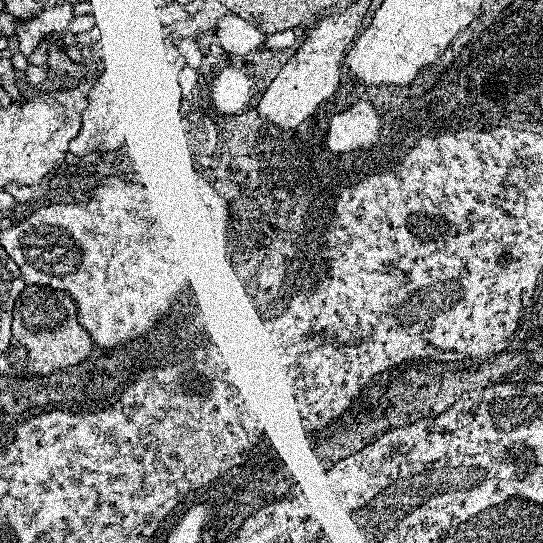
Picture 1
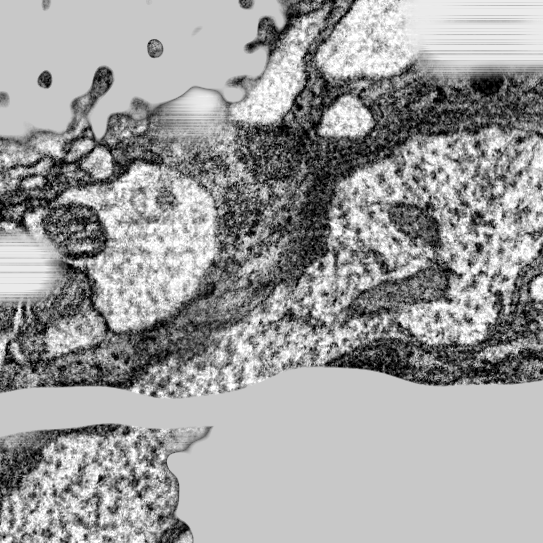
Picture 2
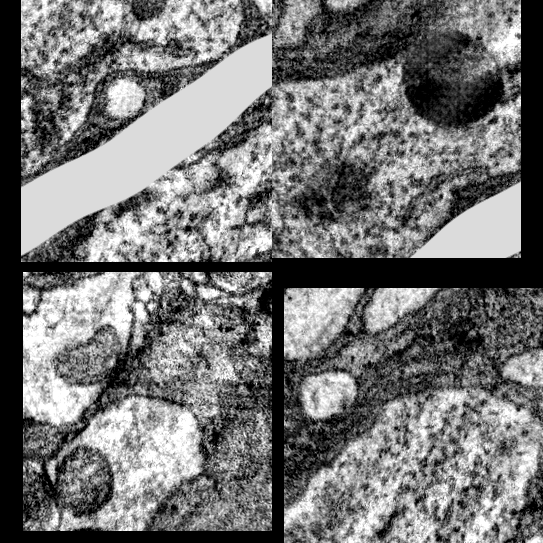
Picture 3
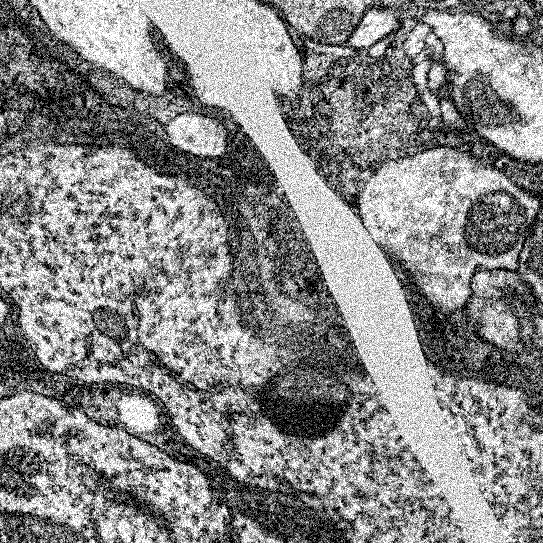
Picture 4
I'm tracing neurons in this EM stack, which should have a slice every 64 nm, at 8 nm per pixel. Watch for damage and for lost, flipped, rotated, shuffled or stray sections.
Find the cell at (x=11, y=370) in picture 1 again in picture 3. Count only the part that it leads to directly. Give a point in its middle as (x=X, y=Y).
(x=281, y=24)

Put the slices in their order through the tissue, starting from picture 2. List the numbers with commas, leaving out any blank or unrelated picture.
2, 1, 4, 3

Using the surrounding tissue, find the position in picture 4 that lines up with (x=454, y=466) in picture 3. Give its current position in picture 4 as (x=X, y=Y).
(x=60, y=222)

